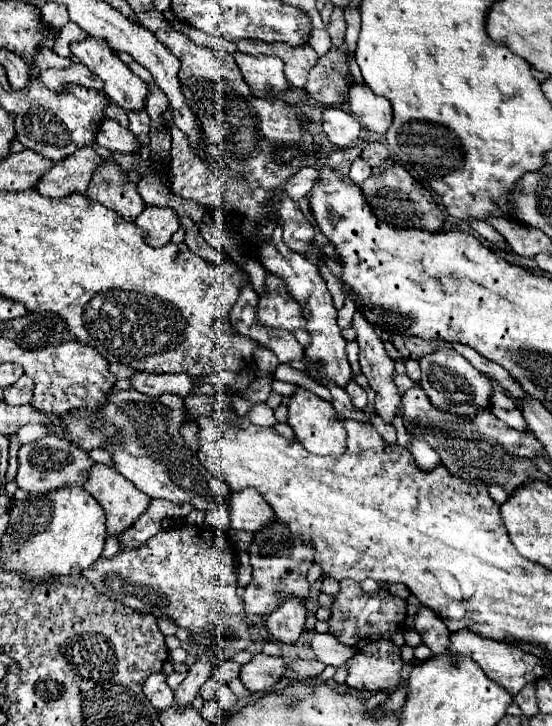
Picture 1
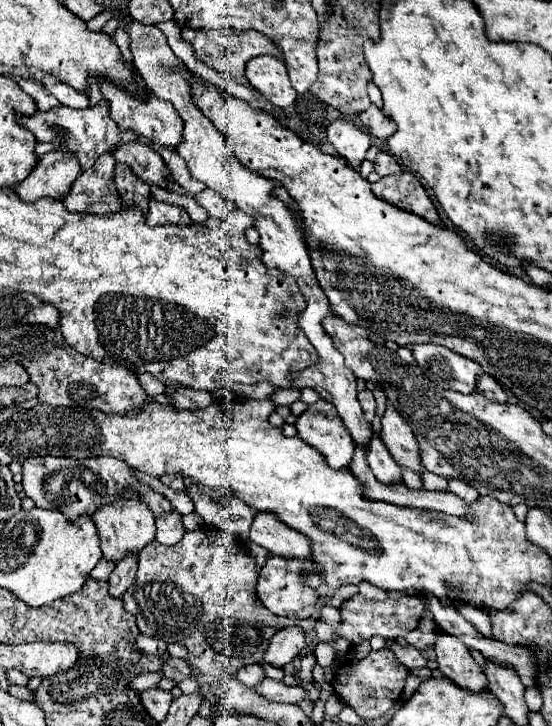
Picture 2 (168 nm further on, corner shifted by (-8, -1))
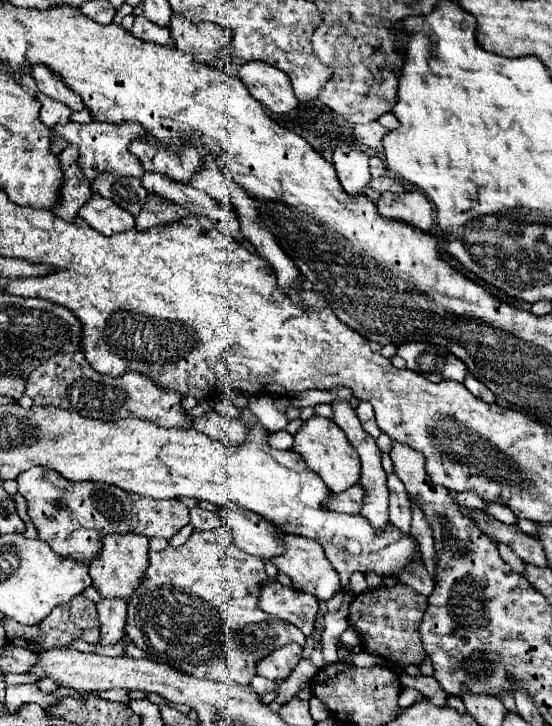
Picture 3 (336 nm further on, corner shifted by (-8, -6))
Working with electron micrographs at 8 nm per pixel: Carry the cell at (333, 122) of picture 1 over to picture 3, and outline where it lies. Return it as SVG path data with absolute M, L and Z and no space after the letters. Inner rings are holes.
M347 144L337 146L337 150L333 152L333 166L337 170L343 188L349 194L361 194L371 180L367 154L353 146Z

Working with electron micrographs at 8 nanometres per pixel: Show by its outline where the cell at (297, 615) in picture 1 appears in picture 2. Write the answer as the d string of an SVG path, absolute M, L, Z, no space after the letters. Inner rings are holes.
M285 627L275 633L269 643L269 649L263 657L263 663L273 667L285 667L305 649L305 633L299 627Z

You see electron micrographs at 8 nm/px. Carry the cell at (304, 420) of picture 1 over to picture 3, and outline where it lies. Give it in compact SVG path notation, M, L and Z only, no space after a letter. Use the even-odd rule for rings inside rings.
M313 416L307 422L303 422L303 426L299 428L299 432L295 434L293 450L303 456L303 460L307 462L307 466L315 474L319 474L319 478L335 494L347 490L349 486L353 486L359 480L359 474L361 474L359 456L355 454L355 448L351 446L351 442L347 442L347 436L343 434L343 430L339 430L339 426L335 426L335 422L331 418Z

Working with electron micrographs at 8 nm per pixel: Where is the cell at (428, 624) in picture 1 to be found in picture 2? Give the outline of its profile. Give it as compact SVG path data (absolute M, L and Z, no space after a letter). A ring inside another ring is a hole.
M437 633L435 653L437 653L437 663L441 673L447 679L451 679L457 687L471 693L487 691L485 673L475 663L469 649L457 637L447 633Z

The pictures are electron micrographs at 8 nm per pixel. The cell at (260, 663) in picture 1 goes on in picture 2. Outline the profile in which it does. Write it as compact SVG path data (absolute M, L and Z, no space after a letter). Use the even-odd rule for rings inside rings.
M265 677L259 685L257 691L269 699L269 701L277 701L277 703L301 703L305 699L305 691L295 685L295 687L287 687L283 681L275 681Z

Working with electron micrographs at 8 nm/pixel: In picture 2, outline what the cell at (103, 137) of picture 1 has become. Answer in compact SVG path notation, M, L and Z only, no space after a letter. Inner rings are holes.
M133 141L127 145L119 145L119 149L115 149L111 155L115 157L115 161L127 163L133 169L133 173L147 185L151 185L151 187L155 185L155 187L171 191L171 187L169 187L171 171L167 169L161 155L155 153L151 147L147 147L139 141Z

